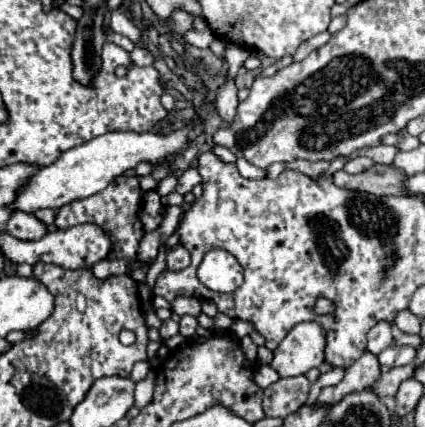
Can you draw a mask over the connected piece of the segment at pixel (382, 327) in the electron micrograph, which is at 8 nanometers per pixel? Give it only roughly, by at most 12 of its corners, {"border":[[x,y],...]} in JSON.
{"border":[[378,322],[368,332],[368,352],[380,354],[394,344],[392,324]]}

